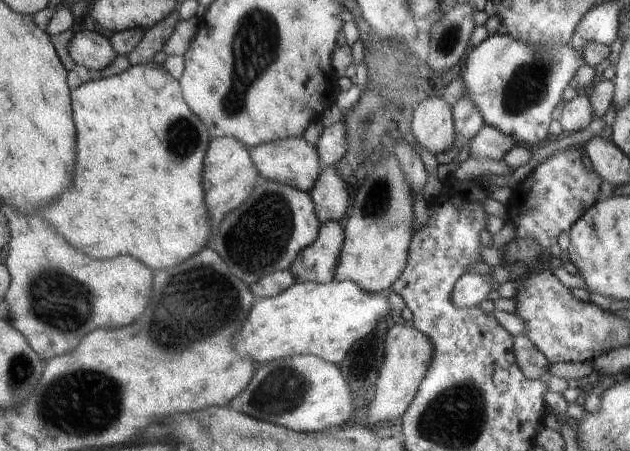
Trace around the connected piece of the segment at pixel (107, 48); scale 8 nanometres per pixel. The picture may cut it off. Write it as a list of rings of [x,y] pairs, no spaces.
[[[96,30],[76,33],[70,42],[69,52],[78,65],[91,72],[105,70],[118,55],[109,38]]]

